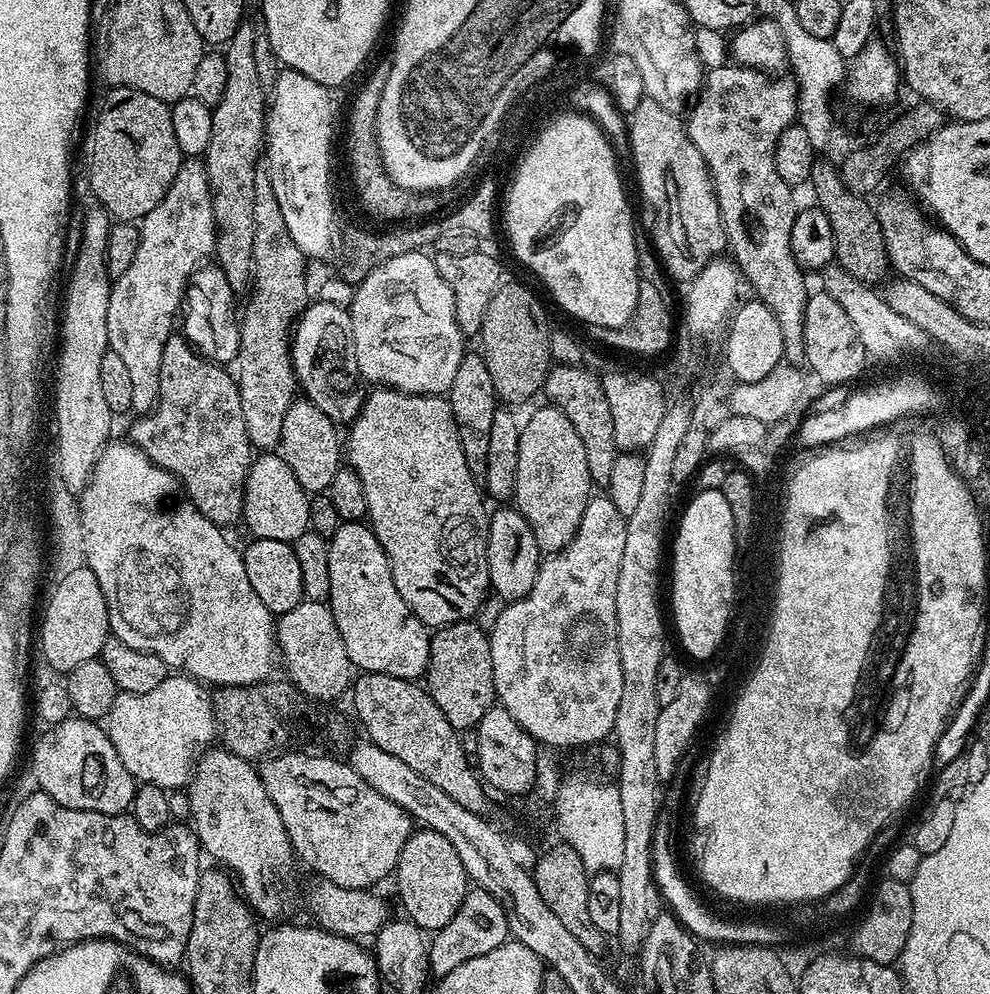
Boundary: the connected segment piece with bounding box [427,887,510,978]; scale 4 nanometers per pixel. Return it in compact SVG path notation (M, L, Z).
M473 887L466 894L462 906L458 906L458 914L446 922L446 926L431 937L428 947L428 962L433 977L439 978L450 974L462 962L470 962L478 954L490 954L499 944L509 939L510 933L504 907L483 888Z

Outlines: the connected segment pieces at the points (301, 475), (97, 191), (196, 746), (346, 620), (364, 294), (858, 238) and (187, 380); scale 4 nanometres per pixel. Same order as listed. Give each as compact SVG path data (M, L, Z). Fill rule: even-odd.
M306 398L295 399L289 406L282 423L278 452L305 492L325 493L342 466L342 440L341 437L339 440L338 432L333 420Z
M112 88L108 90L108 93L104 96L104 101L100 104L100 108L101 112L97 114L96 121L93 122L92 129L89 130L88 137L84 140L84 168L88 171L88 188L96 195L95 203L103 208L109 217L120 222L139 222L143 220L146 214L150 214L150 210L154 210L154 206L158 206L158 202L162 202L166 190L170 190L170 186L180 169L182 157L178 150L178 142L174 139L174 125L170 122L172 109L165 101L150 98L150 94L142 94L142 90L134 90L133 88Z
M169 674L161 684L154 686L154 690L146 690L146 694L120 692L114 698L114 706L108 711L106 731L110 742L114 742L114 750L118 750L118 758L122 758L122 766L126 766L128 773L137 782L140 784L153 784L165 790L180 790L192 779L198 757L217 739L218 725L216 723L216 709L212 706L212 696L210 695L209 689L201 681L194 680L192 677L183 674Z
M364 522L341 523L340 529L328 540L328 549L330 598L327 605L334 614L338 634L342 634L342 646L346 646L346 654L353 669L360 672L390 674L394 678L402 678L409 682L419 681L428 670L430 628L413 614L410 606L406 606L402 594L398 594L398 586L394 586L388 556L382 550L378 538L372 533L371 527Z
M427 251L399 255L398 258L392 258L376 269L370 270L364 280L361 280L361 282L355 285L354 290L356 290L356 293L352 296L350 311L352 313L354 350L358 358L358 370L360 371L361 381L368 383L369 380L369 385L382 388L395 388L397 392L409 392L415 396L439 396L447 394L454 382L454 373L458 370L458 362L462 362L462 358L464 357L466 338L462 334L462 330L458 326L456 315L454 314L454 292L450 290L450 286L446 286L446 281L443 280L442 274L438 274L435 259Z
M817 158L812 167L812 179L810 188L816 191L815 203L826 214L826 218L830 218L830 230L834 230L834 246L836 247L835 263L842 270L846 270L846 274L850 274L854 278L858 278L862 283L869 286L879 285L879 280L884 275L889 275L890 265L888 262L888 252L884 249L884 235L882 234L882 226L880 225L880 217L875 207L871 208L865 197L852 193L847 188L846 182L840 177L840 169L834 163L824 160L828 158Z
M174 334L162 346L162 370L158 374L158 398L155 409L135 417L127 439L142 449L162 470L180 482L187 499L210 522L221 526L240 524L244 515L244 487L254 459L254 449L248 443L246 419L242 416L237 377L227 367L201 356L183 335Z

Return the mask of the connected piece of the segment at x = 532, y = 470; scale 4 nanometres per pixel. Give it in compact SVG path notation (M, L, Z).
M543 406L523 421L518 442L518 478L514 493L515 507L530 522L541 553L562 552L571 542L582 514L594 492L590 469L586 467L586 446L578 438L570 418L562 410Z

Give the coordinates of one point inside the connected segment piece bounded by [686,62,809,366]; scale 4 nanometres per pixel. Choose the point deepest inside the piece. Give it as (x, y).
(739, 113)

